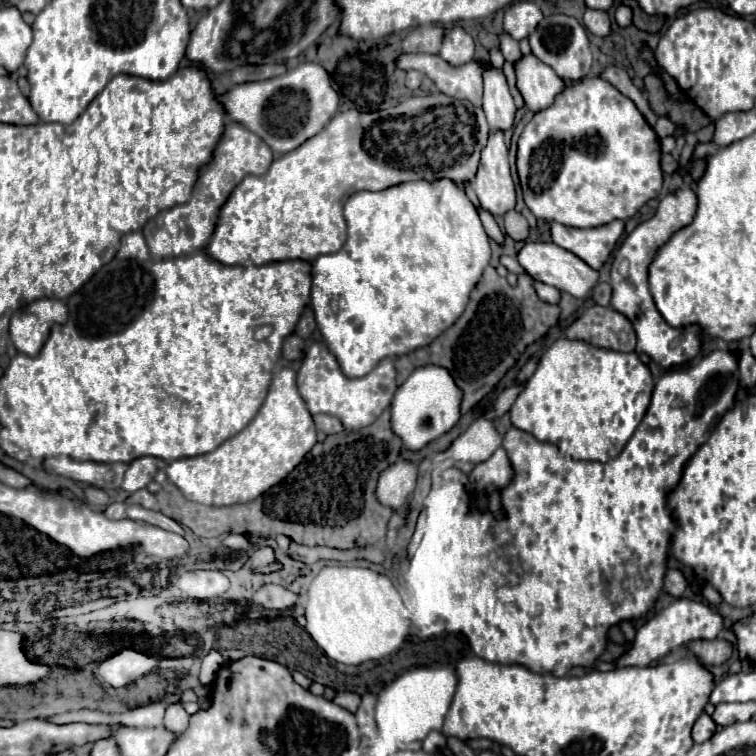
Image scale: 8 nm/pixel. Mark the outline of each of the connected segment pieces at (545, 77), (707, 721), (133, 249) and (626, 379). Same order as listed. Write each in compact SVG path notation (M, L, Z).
M533 54L523 56L515 64L515 74L517 74L517 88L521 90L527 108L533 112L549 108L555 96L561 94L561 88L565 88L565 82Z
M703 712L699 716L699 720L695 722L695 726L693 726L693 740L695 740L695 744L701 744L701 742L709 740L715 730L717 730L717 724L713 722L713 718L709 714Z
M129 232L121 238L121 248L117 252L117 258L135 258L135 260L147 260L149 250L145 244L145 238L141 232Z
M559 338L543 354L535 374L511 406L515 428L555 444L575 460L613 460L647 412L655 382L635 352L613 352Z

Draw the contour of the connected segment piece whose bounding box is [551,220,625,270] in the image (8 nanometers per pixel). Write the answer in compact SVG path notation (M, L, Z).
M613 220L597 228L569 228L551 222L551 236L557 246L577 254L591 268L599 270L621 238L623 226L623 220Z

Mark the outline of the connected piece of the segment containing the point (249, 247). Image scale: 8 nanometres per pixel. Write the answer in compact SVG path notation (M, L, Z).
M441 92L429 96L409 96L397 106L381 112L345 110L338 112L329 124L301 148L287 152L273 160L269 172L263 176L245 176L245 180L231 192L229 200L219 212L215 234L207 246L207 254L221 264L241 264L245 268L261 266L277 260L315 260L317 256L339 252L345 238L343 204L355 192L379 192L413 180L441 180L449 178L455 184L471 182L477 174L479 154L489 140L489 124L481 108L467 100L453 100Z

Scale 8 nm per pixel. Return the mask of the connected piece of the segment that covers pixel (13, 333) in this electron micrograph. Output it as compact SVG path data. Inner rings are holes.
M41 298L31 302L29 306L17 310L11 316L9 336L15 348L27 356L37 356L53 323L67 320L67 306L63 300ZM47 324L50 326L47 328Z

